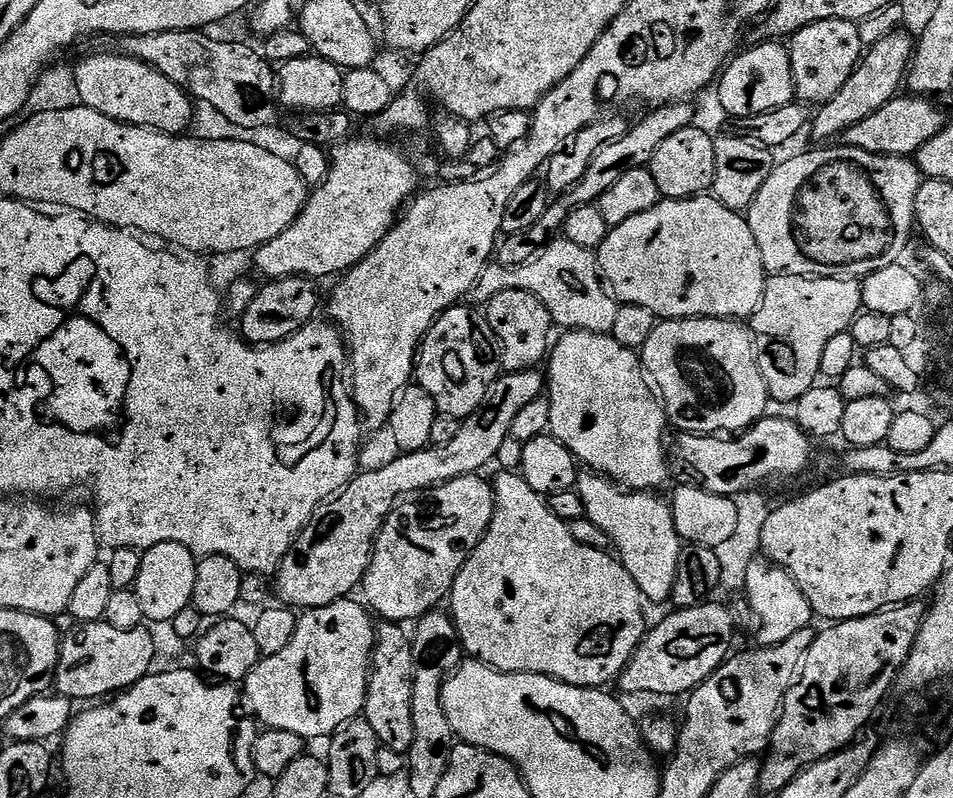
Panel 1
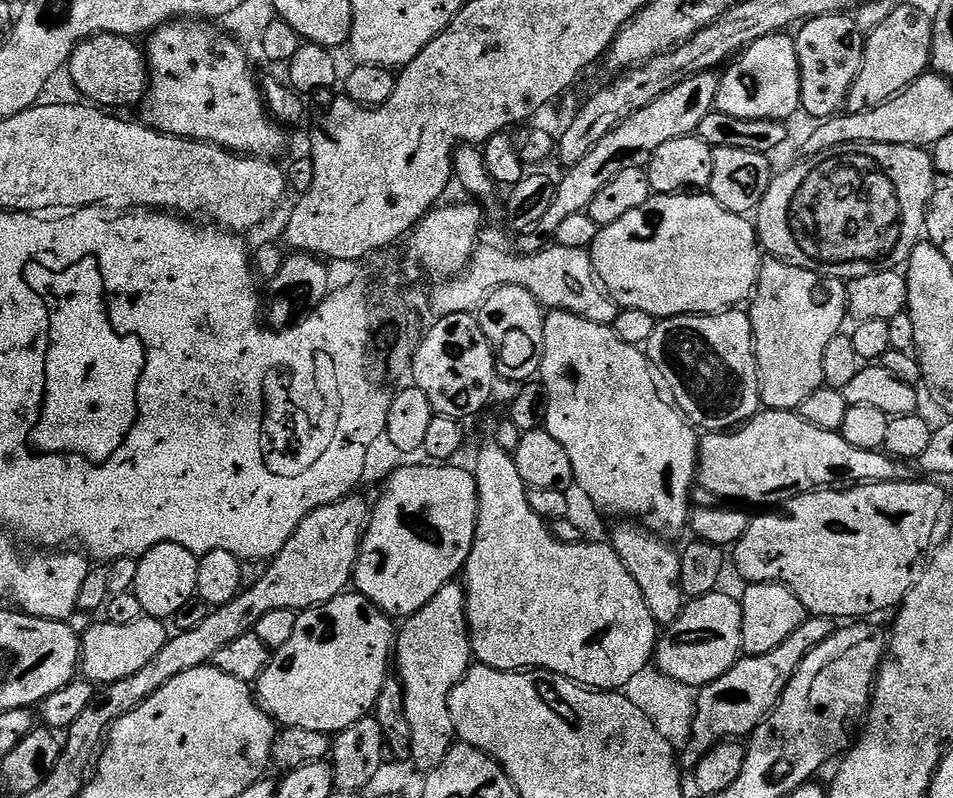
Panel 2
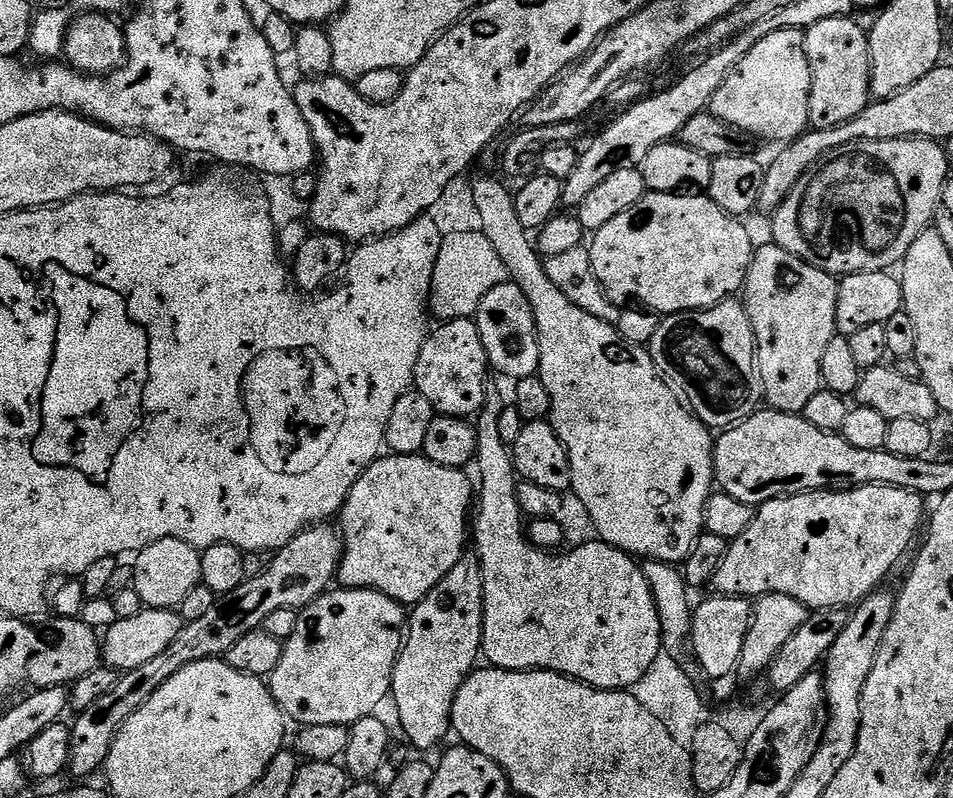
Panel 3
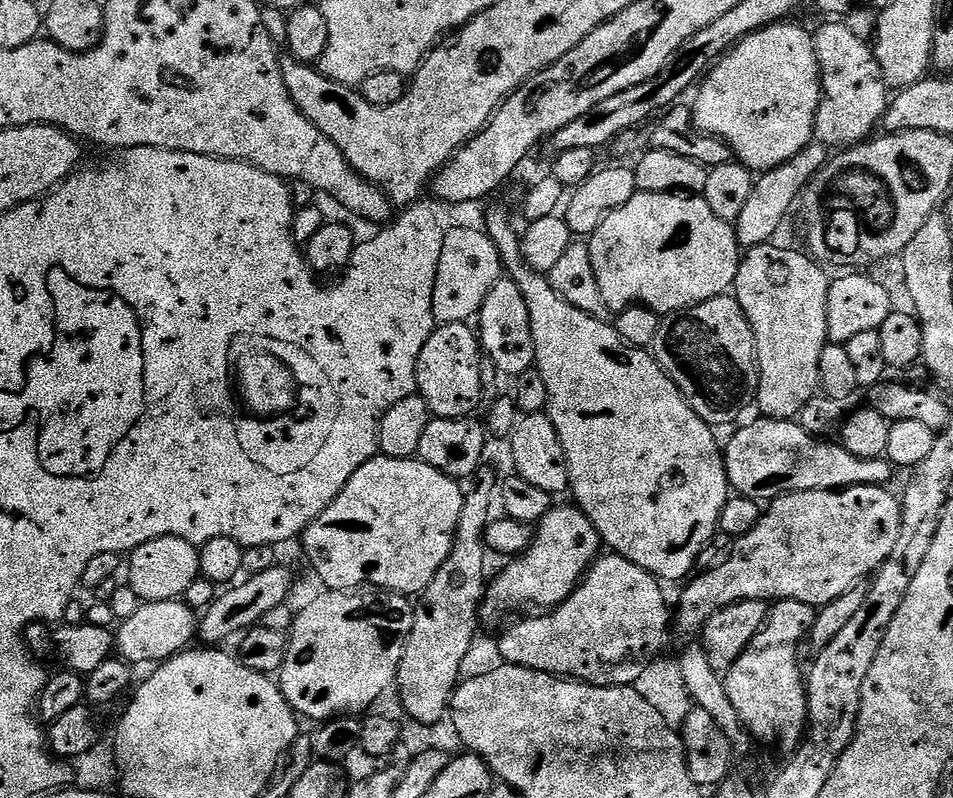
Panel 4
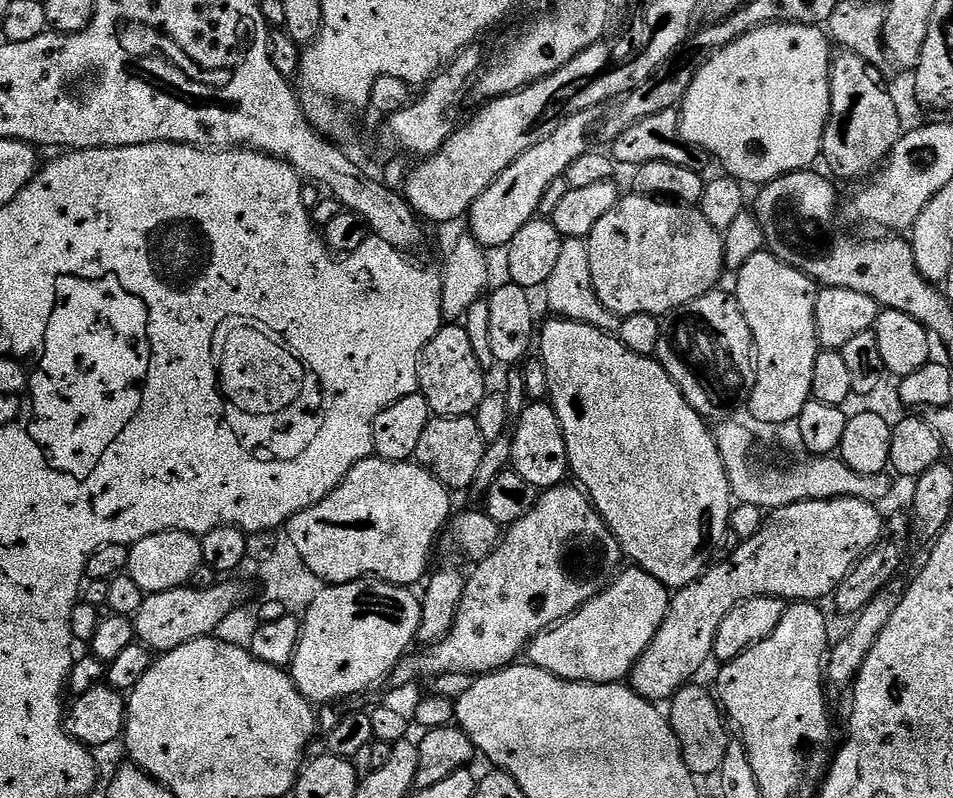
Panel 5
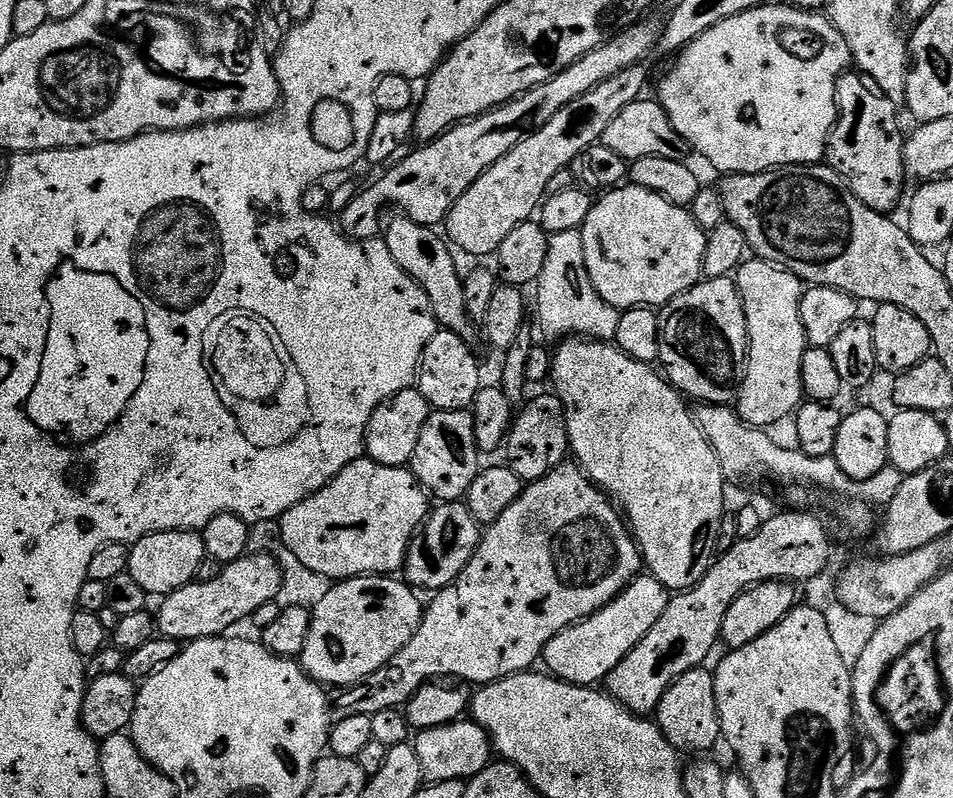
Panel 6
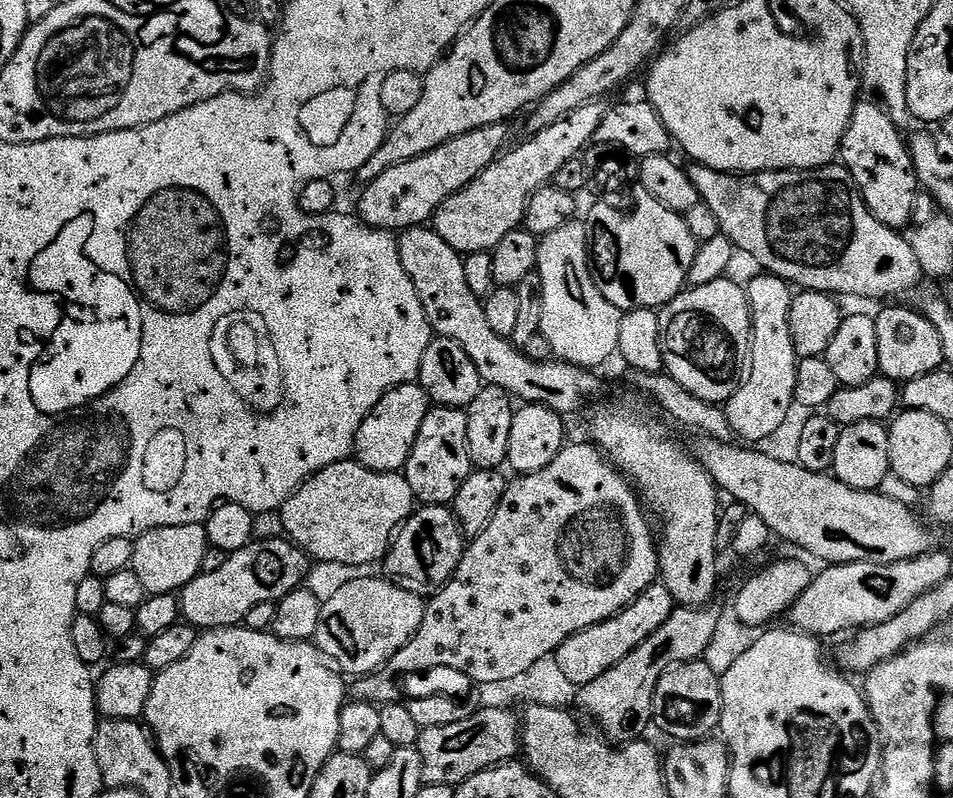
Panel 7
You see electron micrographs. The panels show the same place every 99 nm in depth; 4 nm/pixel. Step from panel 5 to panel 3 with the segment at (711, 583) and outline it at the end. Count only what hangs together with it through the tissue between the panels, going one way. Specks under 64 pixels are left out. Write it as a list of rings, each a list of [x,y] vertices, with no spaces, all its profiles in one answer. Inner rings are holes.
[[[861,484],[859,486],[849,487],[847,490],[801,492],[798,496],[785,496],[779,500],[768,500],[766,503],[759,505],[758,511],[753,515],[747,530],[729,543],[728,552],[716,571],[716,579],[714,581],[715,591],[720,594],[731,594],[745,598],[766,596],[770,592],[777,592],[778,594],[786,594],[790,598],[802,602],[810,610],[843,609],[848,605],[855,606],[864,597],[877,591],[883,585],[880,583],[883,582],[888,571],[903,558],[904,551],[911,546],[912,539],[915,538],[916,531],[920,528],[920,523],[922,523],[921,528],[925,523],[926,512],[924,516],[924,504],[926,504],[925,497],[921,496],[920,493],[907,492],[901,488],[891,488],[885,484]]]

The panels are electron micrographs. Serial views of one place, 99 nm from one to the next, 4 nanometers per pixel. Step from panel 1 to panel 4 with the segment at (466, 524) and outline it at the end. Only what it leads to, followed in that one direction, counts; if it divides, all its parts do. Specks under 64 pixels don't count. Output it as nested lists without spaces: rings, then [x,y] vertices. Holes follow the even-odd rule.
[[[377,454],[356,471],[350,482],[346,482],[338,498],[334,498],[334,502],[330,502],[330,506],[326,506],[314,522],[310,522],[308,529],[302,533],[304,552],[325,589],[347,592],[368,585],[376,590],[415,597],[423,594],[434,574],[442,570],[442,562],[450,558],[458,530],[458,517],[462,515],[464,494],[461,481],[442,474],[442,470],[430,466],[425,460],[403,460]]]

